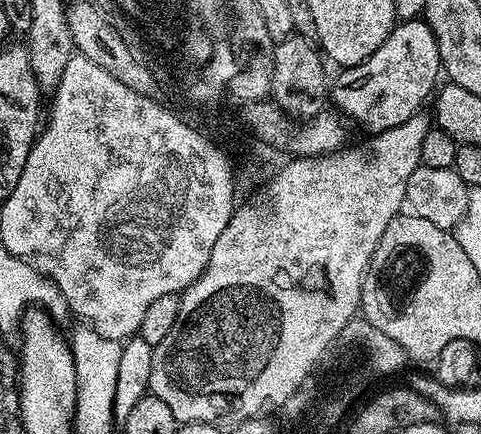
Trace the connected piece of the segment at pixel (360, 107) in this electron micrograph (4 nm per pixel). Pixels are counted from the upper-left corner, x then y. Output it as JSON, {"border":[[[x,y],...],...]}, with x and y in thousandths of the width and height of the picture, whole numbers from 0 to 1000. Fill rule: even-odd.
{"border":[[[865,41],[854,46],[834,46],[823,60],[809,71],[809,85],[796,97],[796,106],[788,106],[788,115],[780,115],[780,124],[771,124],[761,134],[751,147],[740,147],[728,157],[703,164],[701,187],[694,182],[688,194],[688,240],[694,251],[711,270],[728,272],[726,267],[736,267],[755,293],[767,302],[767,309],[782,309],[794,304],[796,300],[813,300],[813,290],[830,290],[836,281],[846,281],[846,272],[869,265],[877,256],[875,249],[888,233],[902,219],[904,205],[911,200],[913,182],[909,184],[909,173],[915,177],[919,173],[921,159],[917,154],[917,136],[913,134],[913,97],[904,97],[904,78],[896,78],[896,60],[886,55],[881,44]]]}

